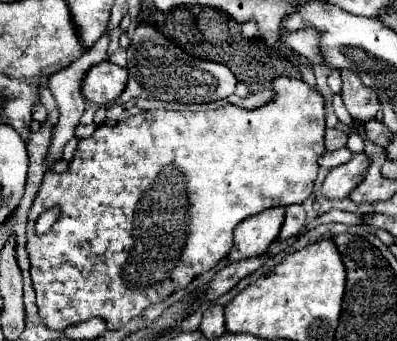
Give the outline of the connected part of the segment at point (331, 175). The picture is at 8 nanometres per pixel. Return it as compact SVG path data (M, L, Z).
M358 152L352 156L352 160L328 172L322 184L322 194L328 200L342 200L350 196L350 192L358 186L358 180L362 180L364 174L366 174L366 152Z

